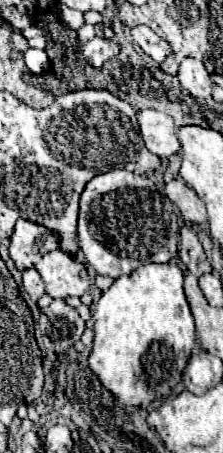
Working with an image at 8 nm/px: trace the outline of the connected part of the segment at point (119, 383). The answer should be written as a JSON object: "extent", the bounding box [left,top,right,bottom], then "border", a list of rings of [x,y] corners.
{"extent":[88,263,196,407],"border":[[[176,263],[142,265],[130,275],[118,277],[108,291],[104,291],[94,307],[94,347],[88,357],[90,369],[98,375],[102,385],[110,389],[122,405],[148,407],[154,399],[166,397],[182,379],[182,369],[188,363],[190,351],[196,343],[194,317],[184,295],[184,271]]]}

